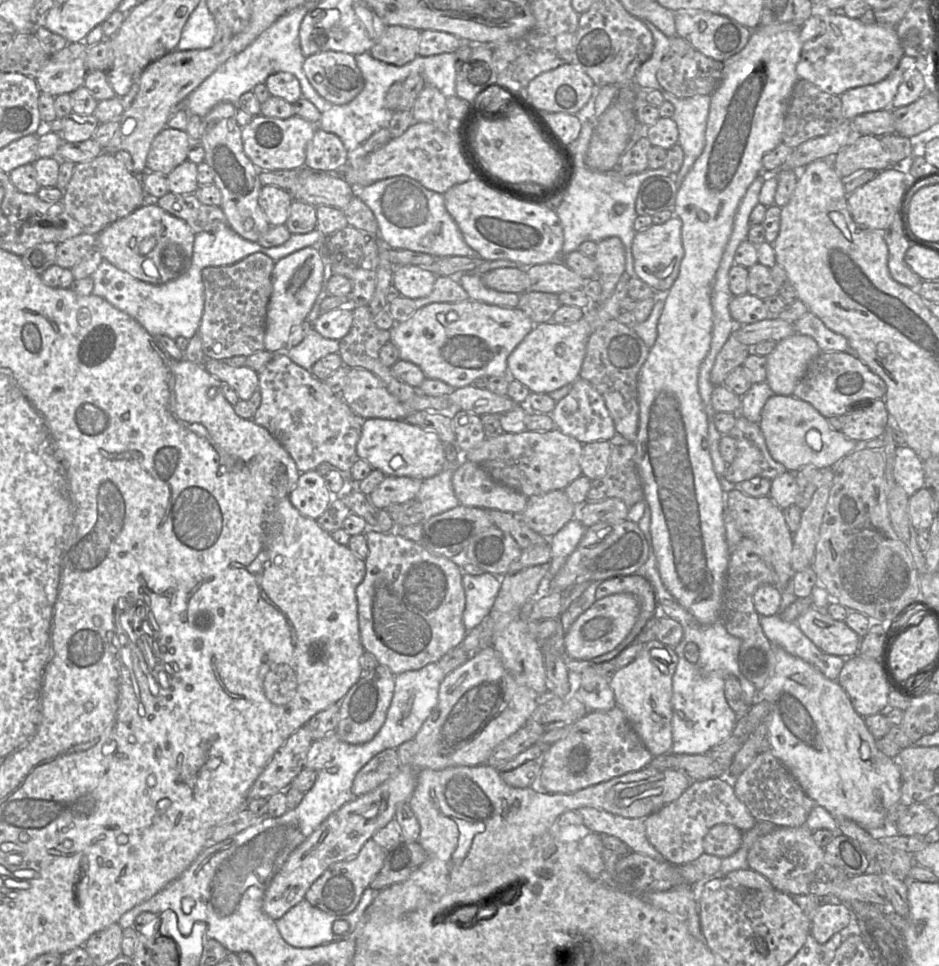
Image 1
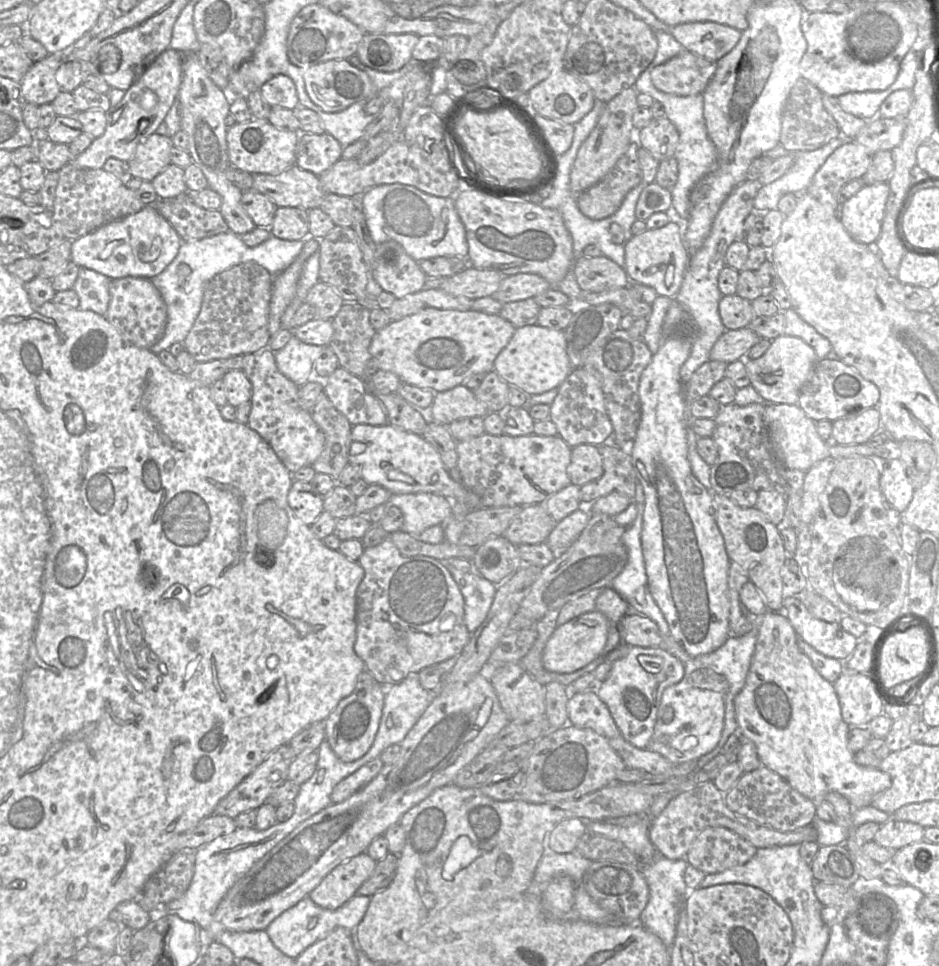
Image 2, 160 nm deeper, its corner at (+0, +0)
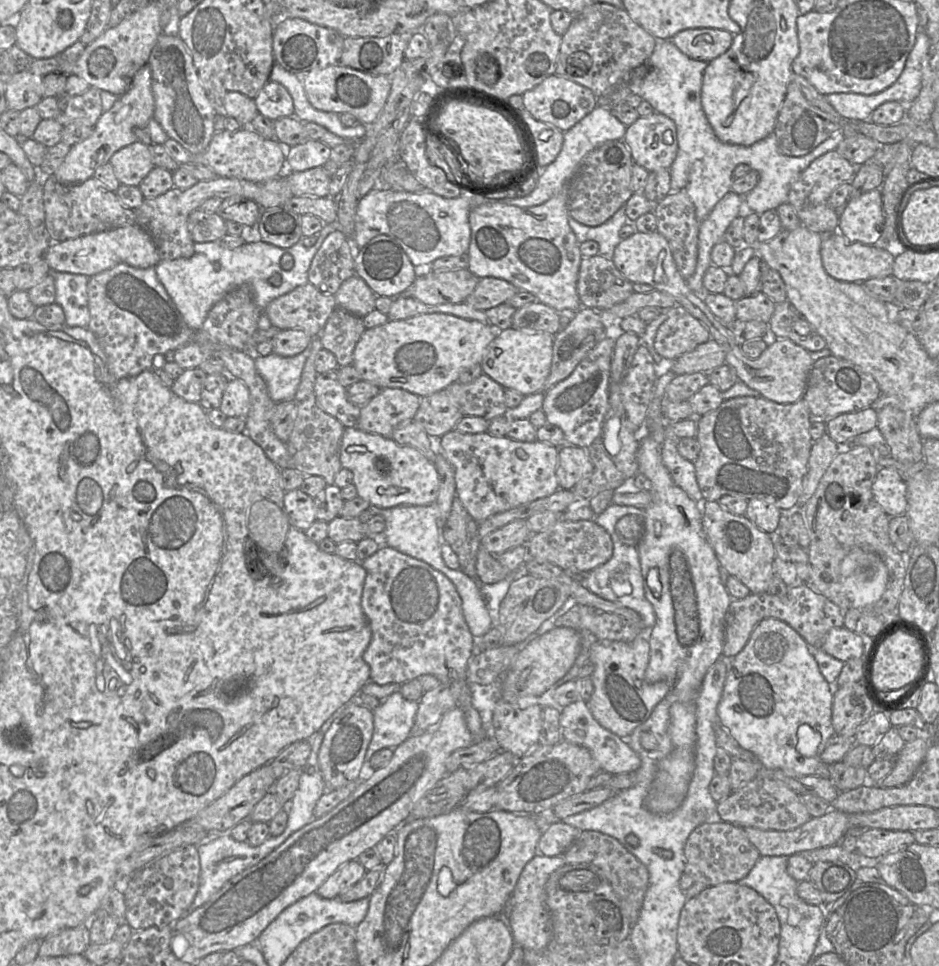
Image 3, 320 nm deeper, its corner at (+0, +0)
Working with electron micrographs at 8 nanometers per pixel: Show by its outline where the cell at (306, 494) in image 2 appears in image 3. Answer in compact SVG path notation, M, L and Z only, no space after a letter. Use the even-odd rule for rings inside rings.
M299 488L285 493L284 506L290 523L303 532L317 519L314 498Z

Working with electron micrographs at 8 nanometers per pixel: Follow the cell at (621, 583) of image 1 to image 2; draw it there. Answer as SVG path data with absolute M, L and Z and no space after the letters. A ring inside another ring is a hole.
M611 587L599 588L601 593L596 599L596 610L606 616L609 621L608 638L600 653L600 660L622 643L618 631L618 623L628 614L630 608L627 602Z

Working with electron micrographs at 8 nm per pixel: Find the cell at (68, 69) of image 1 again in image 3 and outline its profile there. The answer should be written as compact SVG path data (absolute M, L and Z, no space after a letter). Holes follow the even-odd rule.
M26 69L17 72L6 83L7 110L22 111L36 106L43 99L43 77Z

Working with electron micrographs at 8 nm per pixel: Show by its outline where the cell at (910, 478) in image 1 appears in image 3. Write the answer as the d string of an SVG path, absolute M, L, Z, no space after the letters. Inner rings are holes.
M879 467L872 485L875 500L887 515L895 517L906 513L907 484L903 474L894 467Z

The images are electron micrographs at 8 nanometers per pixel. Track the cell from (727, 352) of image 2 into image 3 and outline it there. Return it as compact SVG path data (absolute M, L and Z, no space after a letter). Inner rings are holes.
M715 340L698 345L693 351L687 352L671 361L666 368L670 368L677 376L696 372L709 373L723 365L726 352Z

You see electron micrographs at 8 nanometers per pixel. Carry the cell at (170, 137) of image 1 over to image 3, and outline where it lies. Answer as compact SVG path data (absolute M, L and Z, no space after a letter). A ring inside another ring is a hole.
M140 141L117 151L109 163L120 184L137 187L155 167L149 146Z

